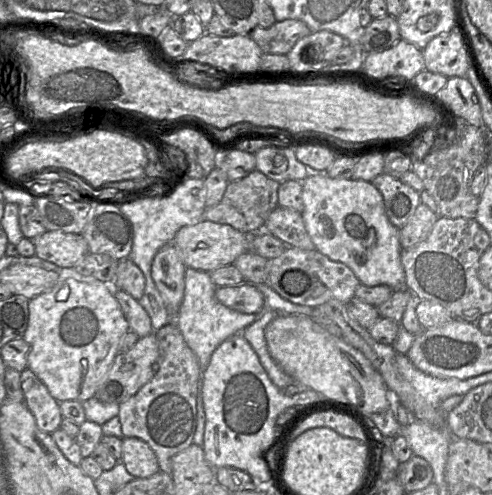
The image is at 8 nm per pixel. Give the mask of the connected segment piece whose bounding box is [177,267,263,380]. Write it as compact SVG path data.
M190 267L186 268L184 297L179 308L177 327L181 331L185 342L194 352L199 361L199 365L201 367L201 380L202 373L207 367L214 350L223 341L235 334L241 333L247 326L263 315L263 311L254 314L245 314L226 307L217 300L215 296L216 288L217 286L212 281L209 272L196 270Z

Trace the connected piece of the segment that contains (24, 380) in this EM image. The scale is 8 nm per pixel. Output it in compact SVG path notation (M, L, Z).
M29 368L20 373L20 384L24 403L34 416L37 427L49 434L59 429L63 419L59 402L51 397L45 385Z

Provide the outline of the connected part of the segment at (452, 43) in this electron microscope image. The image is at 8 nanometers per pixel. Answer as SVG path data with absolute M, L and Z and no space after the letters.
M453 29L434 37L422 50L424 68L447 78L466 77L468 62L459 33Z

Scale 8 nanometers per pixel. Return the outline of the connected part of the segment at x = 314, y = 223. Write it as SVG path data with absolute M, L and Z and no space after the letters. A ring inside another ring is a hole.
M312 172L302 182L302 201L301 215L316 250L347 265L360 284L406 289L399 229L389 221L383 196L371 182L335 179L326 173Z

